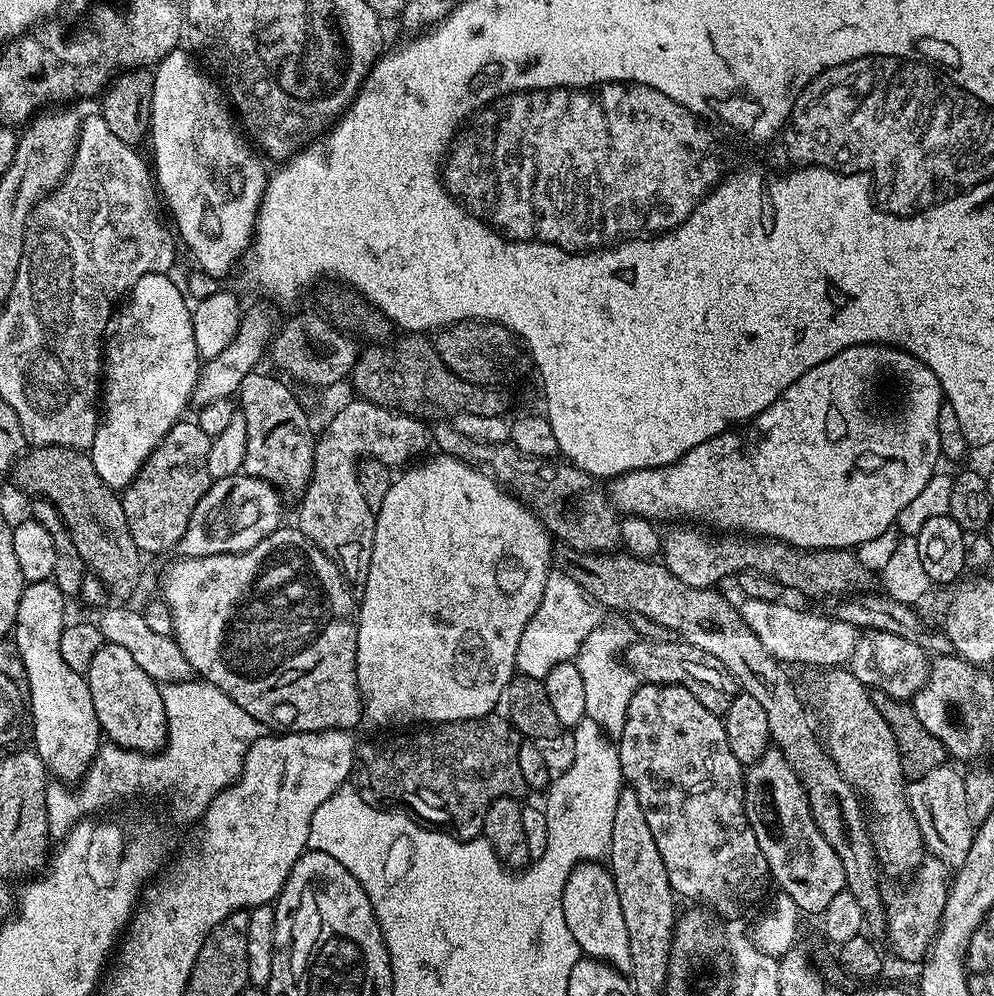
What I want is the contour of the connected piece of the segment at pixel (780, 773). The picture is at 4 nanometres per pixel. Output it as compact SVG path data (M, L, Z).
M769 746L762 754L762 758L758 758L758 762L747 765L744 774L744 809L750 822L750 830L754 830L754 838L758 838L758 847L766 857L768 874L775 887L777 884L776 888L781 893L789 895L801 913L823 914L826 906L830 906L830 901L838 893L845 891L842 862L835 854L833 846L826 842L822 832L815 825L802 782L795 776L794 770L790 768L789 762L786 762L779 748Z

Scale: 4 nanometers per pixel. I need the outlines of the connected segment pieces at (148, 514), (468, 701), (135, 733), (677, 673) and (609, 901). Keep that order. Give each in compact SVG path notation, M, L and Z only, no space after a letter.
M199 423L175 424L164 441L149 454L135 480L123 489L126 526L130 526L130 538L134 538L141 553L164 552L179 545L186 534L190 514L194 514L194 506L198 506L212 485L212 475L206 470L211 445L212 437L200 428Z
M440 454L440 455L437 455L437 457L438 457L438 458L437 458L437 460L428 460L428 461L426 461L426 462L425 462L425 464L424 464L424 465L422 465L422 466L421 466L421 468L412 468L412 469L410 469L410 470L409 470L409 472L404 472L404 473L402 473L402 474L401 474L401 476L400 476L400 477L398 477L398 478L397 478L397 480L396 480L396 477L395 477L395 479L393 479L393 480L392 480L392 481L391 481L391 483L389 483L389 485L388 485L388 489L387 489L387 490L386 490L386 494L385 494L385 495L384 495L384 496L383 496L383 498L382 498L382 506L381 506L381 507L380 507L380 510L379 510L379 512L377 512L377 513L376 513L376 529L375 529L375 530L374 530L374 550L373 550L373 551L372 551L372 553L371 553L371 554L370 554L370 570L369 570L369 571L368 571L368 577L367 577L367 578L366 578L366 582L365 582L365 583L364 583L364 586L363 586L363 589L362 589L362 595L364 595L364 597L363 597L363 596L362 596L362 595L361 595L361 596L360 596L360 597L359 597L359 600L358 600L358 615L357 615L357 617L356 617L356 681L357 681L357 682L358 682L358 686L359 686L359 687L360 687L360 698L361 698L361 700L363 700L363 701L364 701L364 703L365 703L365 706L364 706L364 716L365 716L365 717L366 717L366 720L369 720L369 722L370 722L370 723L372 723L372 724L416 724L416 725L412 725L412 726L424 726L424 725L428 725L428 726L431 726L431 725L434 725L434 724L447 724L447 723L448 723L448 721L449 721L449 720L476 720L476 719L477 719L477 718L478 718L478 717L480 717L480 716L486 716L486 715L489 715L489 714L492 714L492 713L495 713L495 712L496 712L496 711L497 711L497 708L496 708L496 703L498 703L498 702L499 702L499 700L500 700L500 703L501 703L501 700L502 700L502 697L503 697L503 696L504 696L504 695L505 695L505 693L507 693L507 691L508 691L508 684L509 684L509 683L510 683L510 681L511 681L511 680L512 680L512 678L513 678L513 675L514 675L514 673L515 673L515 672L516 672L516 655L517 655L517 654L518 654L518 642L522 642L522 630L526 630L526 622L530 622L530 618L534 618L534 610L538 610L538 602L542 602L542 594L543 594L543 593L544 593L544 591L545 591L545 590L546 590L546 586L547 586L547 585L548 585L548 573L549 573L549 571L550 571L550 565L548 565L548 563L550 563L550 562L551 562L551 560L552 560L552 563L553 563L553 560L554 560L554 552L553 552L553 556L552 556L552 544L553 544L553 545L554 545L554 540L553 540L553 537L552 537L552 536L551 536L551 535L550 535L550 533L548 533L548 532L547 532L547 531L546 531L546 530L545 530L545 529L544 529L544 523L542 523L542 521L540 521L540 520L539 520L539 518L538 518L538 517L537 517L537 516L536 516L536 515L535 515L535 514L534 514L534 513L533 513L533 512L531 512L531 510L530 510L530 509L529 509L529 508L525 508L525 507L524 507L524 505L523 505L523 504L521 504L521 503L520 503L520 501L519 501L519 500L517 500L517 499L516 499L516 497L515 497L515 496L513 496L513 495L511 495L511 494L509 494L509 493L507 493L507 492L505 492L505 491L504 491L504 489L503 489L503 488L501 488L501 487L500 487L500 485L499 485L499 484L497 484L497 483L496 483L496 481L495 481L495 480L493 480L493 479L492 479L492 477L491 477L491 476L489 476L489 475L488 475L488 473L487 473L487 472L485 472L485 471L483 471L483 470L481 470L481 469L479 469L479 468L477 468L477 467L475 467L475 466L473 466L473 465L471 465L471 464L469 464L469 463L468 463L468 461L466 461L466 460L459 460L459 459L458 459L458 457L457 457L457 456L445 456L445 455L443 455L443 454Z
M105 642L98 654L94 654L86 679L100 731L113 740L111 743L117 749L145 754L156 754L163 749L168 743L168 723L166 708L162 706L161 685L134 662L124 647Z
M676 638L670 642L633 639L626 649L626 663L645 684L678 684L690 690L690 694L694 694L694 698L715 716L723 717L724 712L730 710L730 702L734 702L738 691L736 679L718 658L714 658L714 654L706 654L706 650L698 650L698 646L690 646Z
M583 861L565 880L563 897L560 899L564 925L570 930L573 943L585 957L601 960L617 971L629 973L630 938L623 921L622 906L619 905L617 887L607 867L593 861Z

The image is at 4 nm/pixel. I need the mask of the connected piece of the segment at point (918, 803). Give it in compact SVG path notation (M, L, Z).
M951 766L935 768L930 774L915 777L907 785L908 809L916 819L924 847L935 859L947 864L949 869L959 868L970 854L974 825L966 808L966 786L964 776L956 773Z

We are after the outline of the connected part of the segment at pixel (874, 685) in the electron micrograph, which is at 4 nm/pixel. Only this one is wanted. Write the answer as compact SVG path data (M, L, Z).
M878 629L867 630L859 637L856 652L850 661L850 671L854 678L858 678L858 682L862 682L870 690L886 694L889 700L905 702L911 701L916 692L927 684L929 667L928 652L905 638Z

